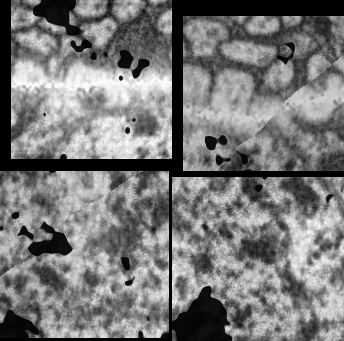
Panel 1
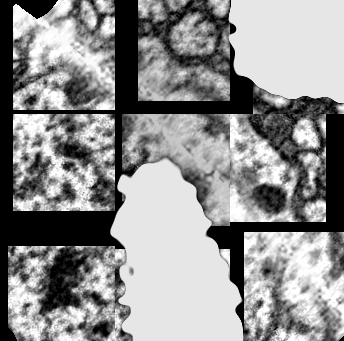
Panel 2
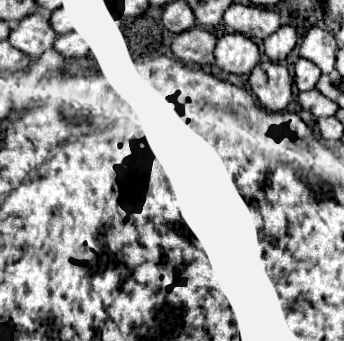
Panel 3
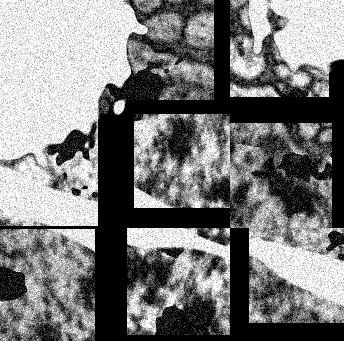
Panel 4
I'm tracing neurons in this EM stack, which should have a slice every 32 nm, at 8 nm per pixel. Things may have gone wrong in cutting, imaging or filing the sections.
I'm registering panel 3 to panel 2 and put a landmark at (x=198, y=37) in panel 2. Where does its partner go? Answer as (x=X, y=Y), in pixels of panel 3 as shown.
(x=269, y=83)

